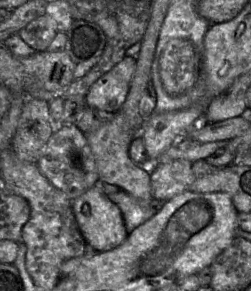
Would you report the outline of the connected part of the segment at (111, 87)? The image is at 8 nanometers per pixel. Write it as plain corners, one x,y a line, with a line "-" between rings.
124,57
93,83
85,97
85,105
108,113
118,112
127,97
135,70
136,60

